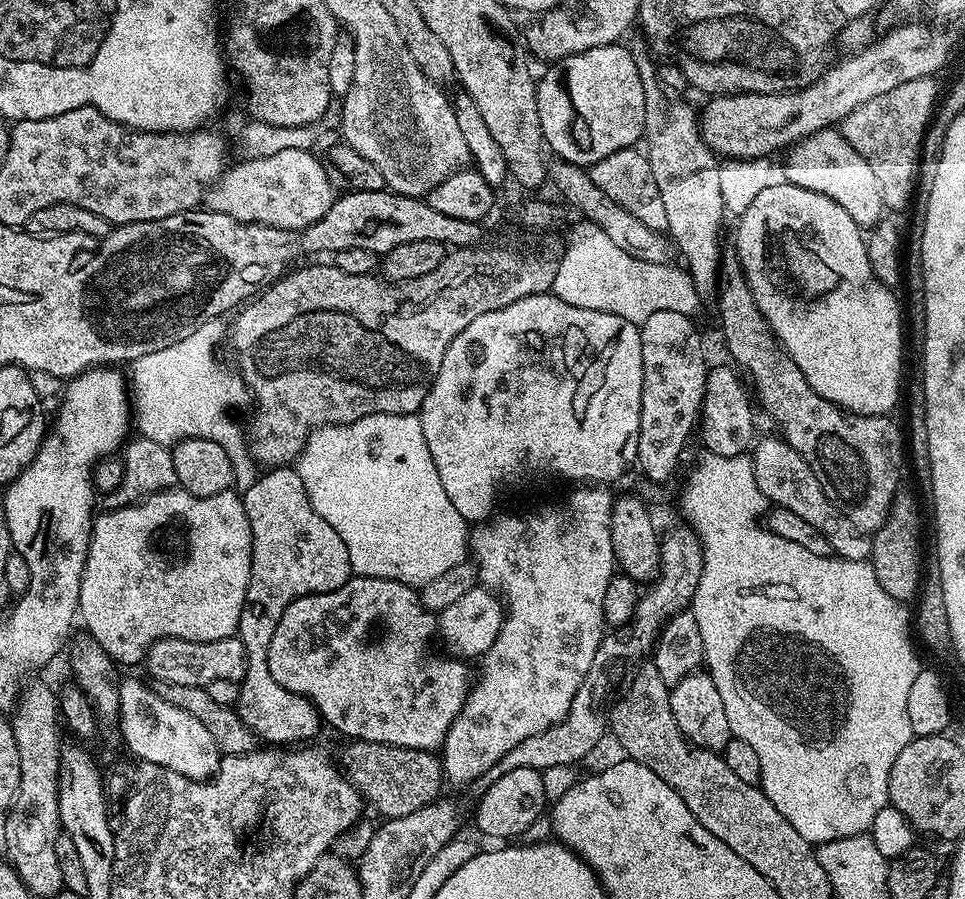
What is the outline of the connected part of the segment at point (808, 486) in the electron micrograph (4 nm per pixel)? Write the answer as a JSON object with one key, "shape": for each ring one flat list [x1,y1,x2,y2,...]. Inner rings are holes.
{"shape":[[773,434,765,440,757,439,750,455,758,490,762,490,769,505,794,510,794,514,798,514,802,522,810,522,810,526,814,526,814,530,818,530,818,534,822,534,822,538,830,542,833,553,841,561,868,560,871,557,871,539,858,531,850,518,846,518,846,514,842,514,842,510,838,510,838,506,834,506,834,502,826,498,826,490,822,490,818,478,814,478,814,470,810,470,806,458,802,458,798,450,791,448,779,435]]}

